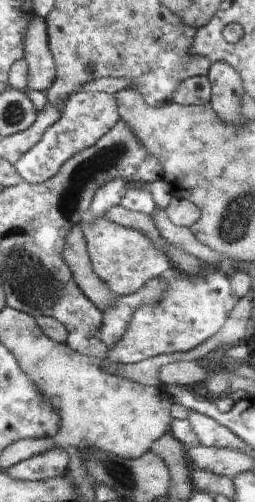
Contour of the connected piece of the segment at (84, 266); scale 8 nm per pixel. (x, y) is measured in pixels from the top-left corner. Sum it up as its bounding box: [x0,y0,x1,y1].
[64,229,120,312]

